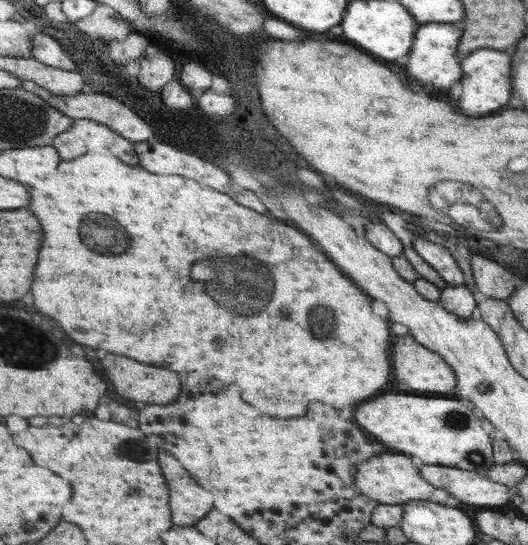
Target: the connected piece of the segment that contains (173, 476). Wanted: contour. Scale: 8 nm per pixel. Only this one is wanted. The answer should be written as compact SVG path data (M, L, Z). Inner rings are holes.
M159 450L158 456L164 476L172 480L172 512L176 512L174 526L195 526L212 510L214 496L204 492L170 453Z

